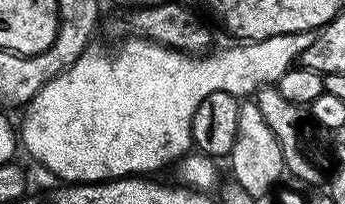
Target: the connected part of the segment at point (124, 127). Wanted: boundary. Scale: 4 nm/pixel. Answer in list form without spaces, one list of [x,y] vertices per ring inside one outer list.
[[[297,31],[294,35],[274,35],[258,41],[243,41],[235,45],[239,47],[227,47],[224,51],[215,49],[210,53],[197,55],[189,55],[186,51],[175,51],[171,47],[163,47],[160,43],[142,37],[127,37],[127,40],[116,51],[111,52],[107,52],[105,48],[98,47],[98,45],[92,45],[87,48],[85,53],[81,53],[81,57],[77,57],[77,61],[73,65],[69,65],[69,69],[65,69],[65,73],[53,77],[53,81],[49,81],[49,85],[45,85],[45,89],[37,92],[30,103],[26,104],[27,116],[23,119],[23,127],[21,123],[22,150],[24,152],[27,150],[45,170],[52,171],[59,181],[67,185],[106,183],[109,179],[150,176],[155,173],[151,171],[159,171],[162,167],[169,166],[174,159],[179,159],[187,150],[189,152],[192,150],[193,113],[197,113],[197,105],[201,105],[201,101],[205,101],[205,97],[209,97],[209,93],[224,91],[230,95],[251,97],[261,87],[278,84],[279,79],[298,60],[299,55],[305,53],[305,49],[309,49],[309,45],[313,45],[314,36],[315,31]]]

